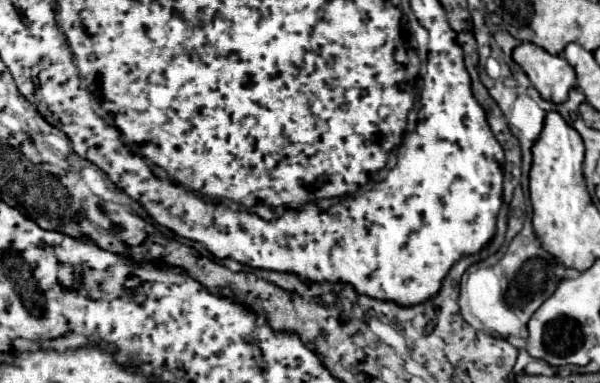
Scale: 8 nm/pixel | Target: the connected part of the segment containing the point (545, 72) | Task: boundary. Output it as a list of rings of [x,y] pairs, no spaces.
[[[521,43],[513,49],[513,59],[521,65],[543,99],[553,103],[567,101],[569,89],[575,85],[575,71],[563,57],[549,55],[533,43]]]

